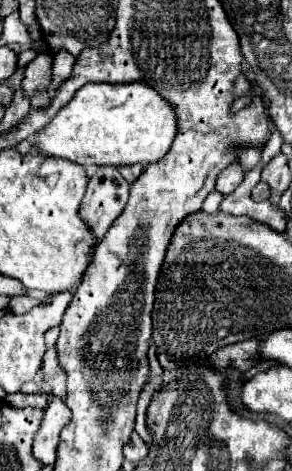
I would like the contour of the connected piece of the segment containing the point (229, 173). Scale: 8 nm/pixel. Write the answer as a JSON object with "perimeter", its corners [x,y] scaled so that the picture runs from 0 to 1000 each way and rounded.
{"perimeter":[[[781,352],[774,361],[753,365],[753,374],[740,382],[740,403],[760,412],[795,412],[815,399],[829,378],[836,378],[836,365],[822,365],[822,357]]]}

